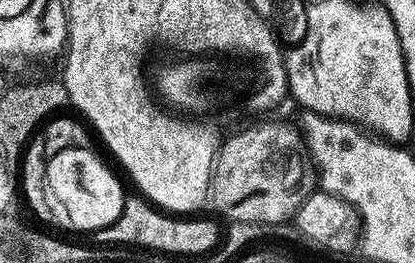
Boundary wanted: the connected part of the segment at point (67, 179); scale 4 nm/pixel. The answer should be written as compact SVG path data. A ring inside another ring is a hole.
M71 148L59 152L46 164L46 184L49 185L49 197L77 230L96 232L104 226L110 226L125 203L126 191L121 191L121 182L105 167L105 162L90 149ZM65 213L65 214L64 214Z

